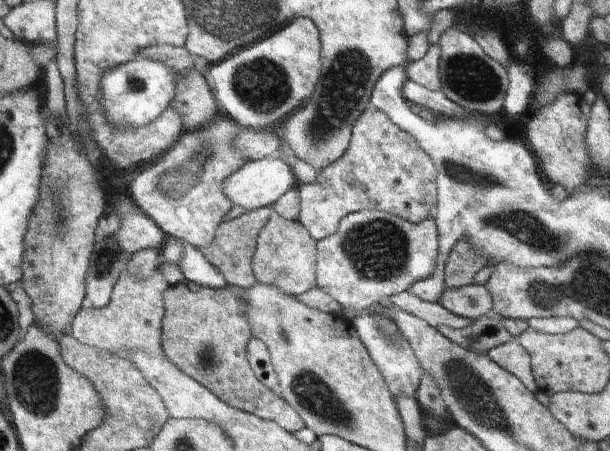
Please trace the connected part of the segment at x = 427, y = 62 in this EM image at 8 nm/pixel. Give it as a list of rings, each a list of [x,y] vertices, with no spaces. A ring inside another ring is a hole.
[[[438,43],[430,46],[426,56],[417,61],[409,62],[407,75],[416,84],[431,91],[442,91],[442,81],[439,75],[439,66],[442,49]]]

